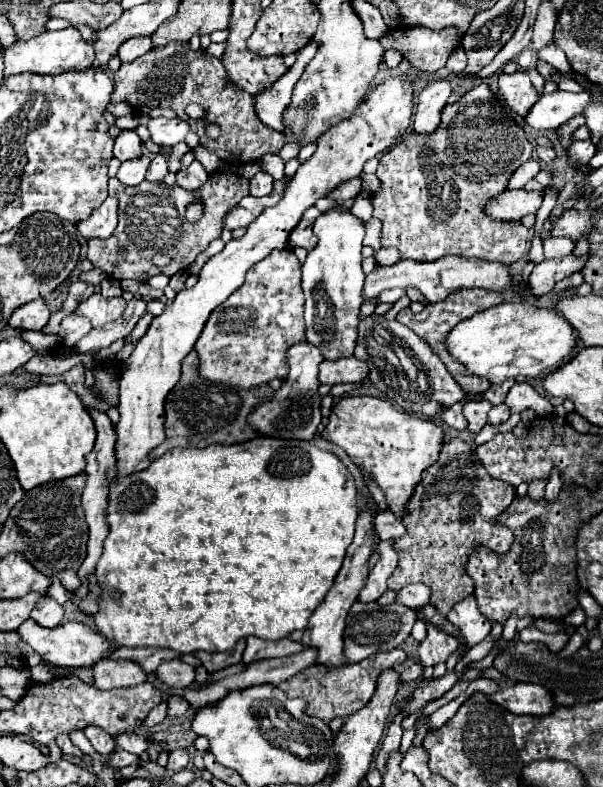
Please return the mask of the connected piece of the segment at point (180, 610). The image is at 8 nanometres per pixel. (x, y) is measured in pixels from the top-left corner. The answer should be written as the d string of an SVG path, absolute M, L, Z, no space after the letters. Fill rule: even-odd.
M256 436L244 444L212 444L204 450L170 450L162 458L154 460L148 470L124 476L114 482L114 486L110 486L110 502L106 516L110 524L110 534L104 540L104 552L95 567L95 576L102 588L102 608L94 618L98 632L104 634L108 640L114 640L118 646L160 646L178 650L182 654L190 654L198 650L226 652L232 650L240 638L248 636L282 640L288 638L294 630L304 630L308 618L322 604L342 566L346 548L354 538L354 522L358 518L354 478L332 452L326 452L326 456L324 452L326 450L320 450L314 444L302 440L274 440L266 436Z

